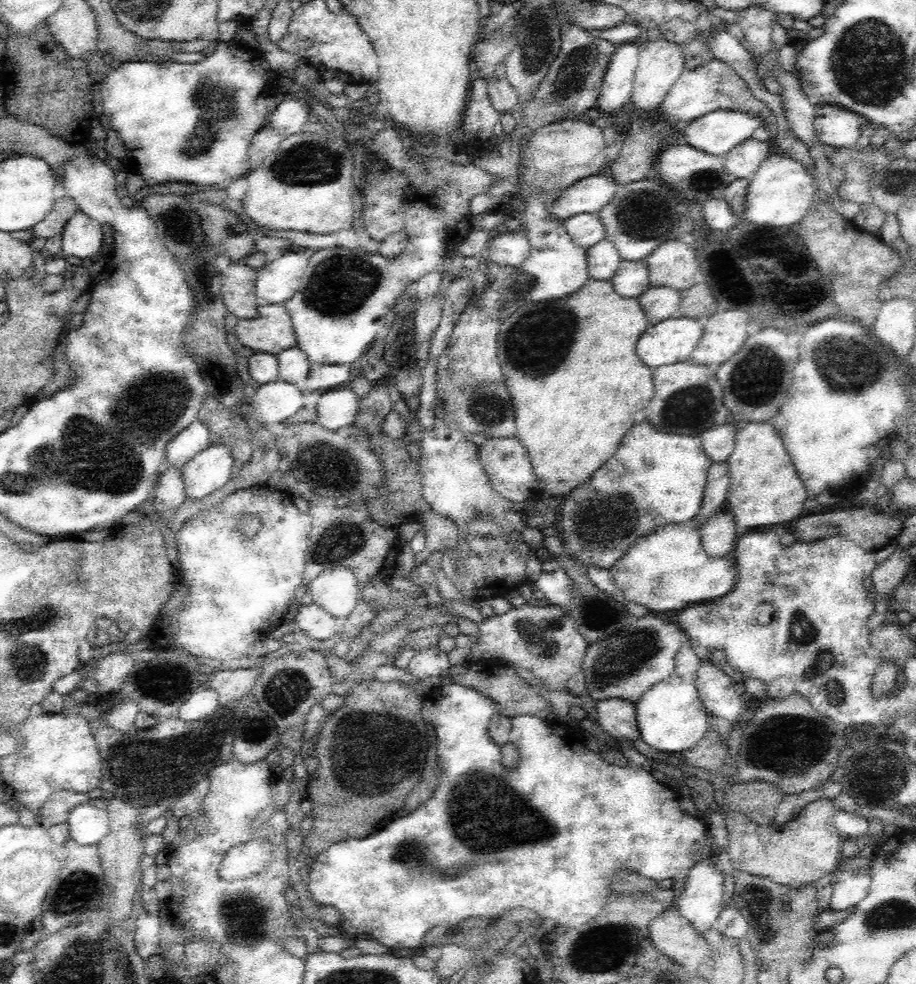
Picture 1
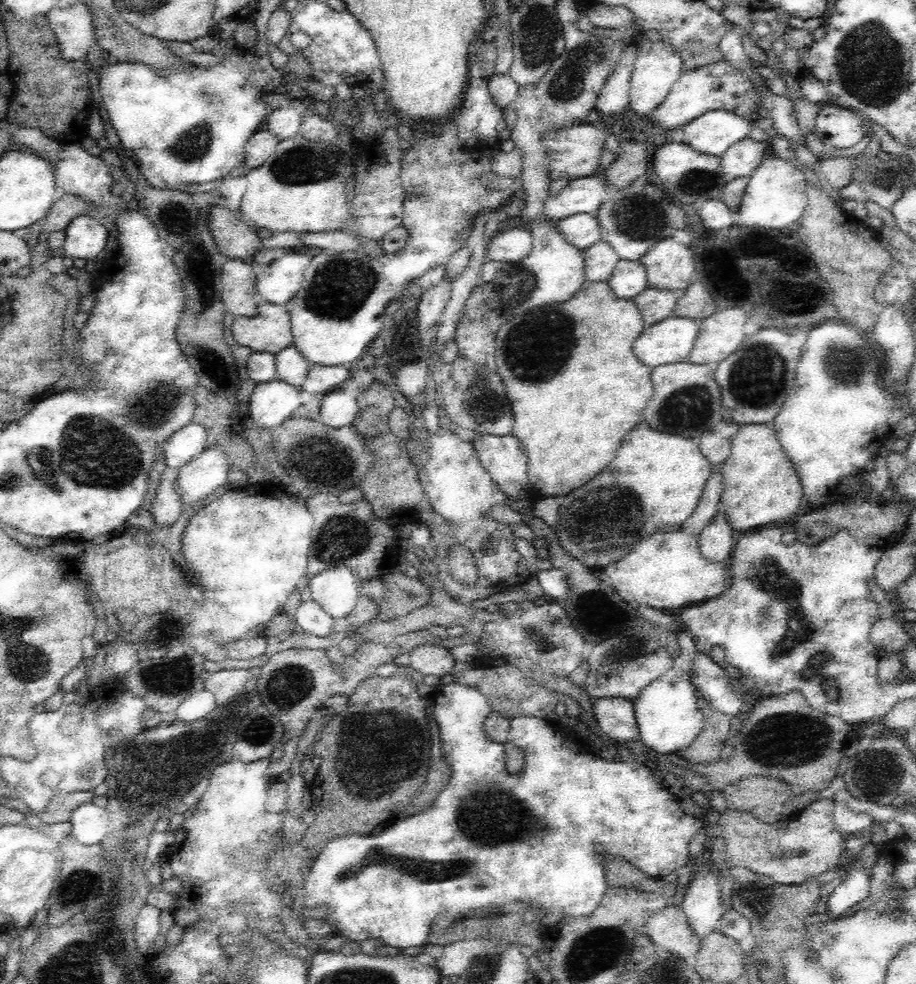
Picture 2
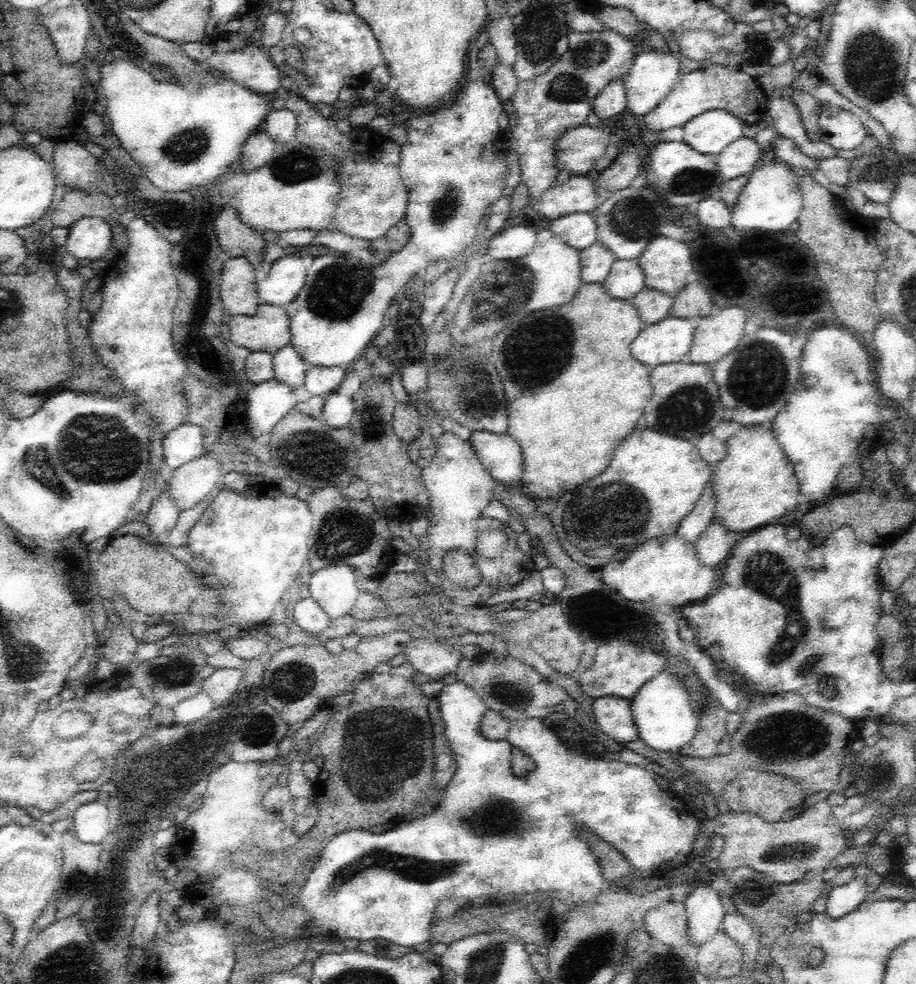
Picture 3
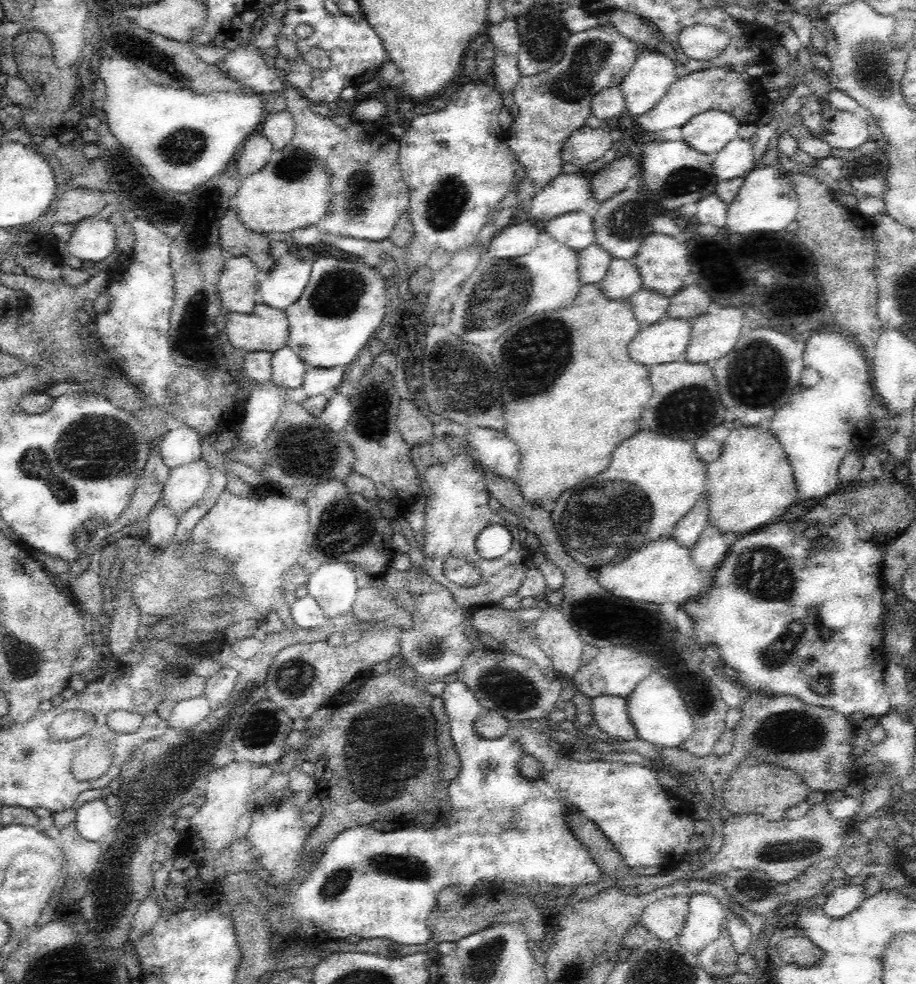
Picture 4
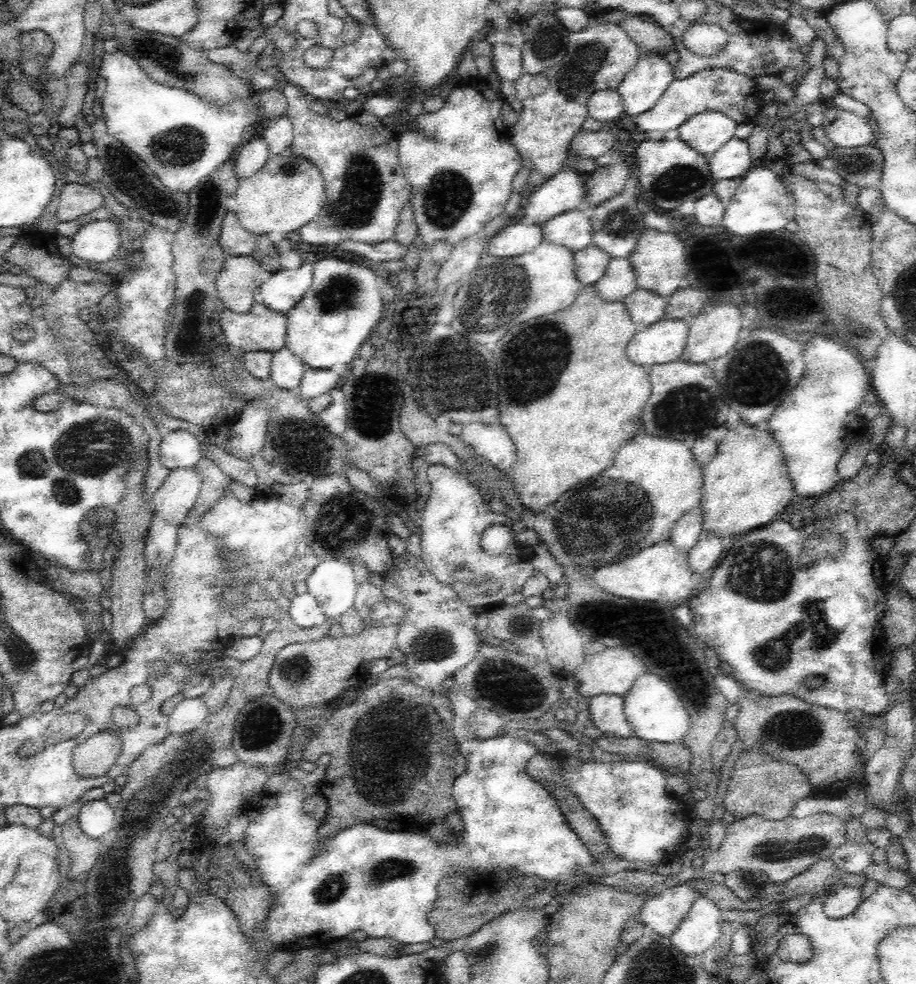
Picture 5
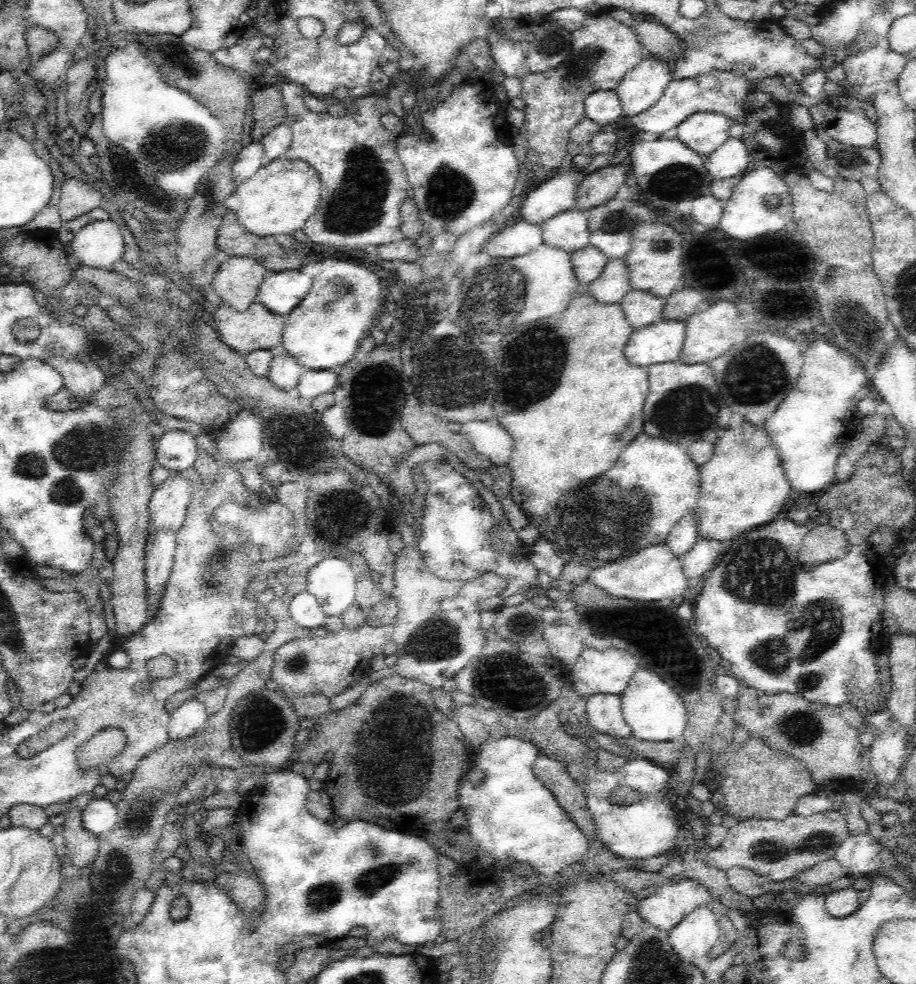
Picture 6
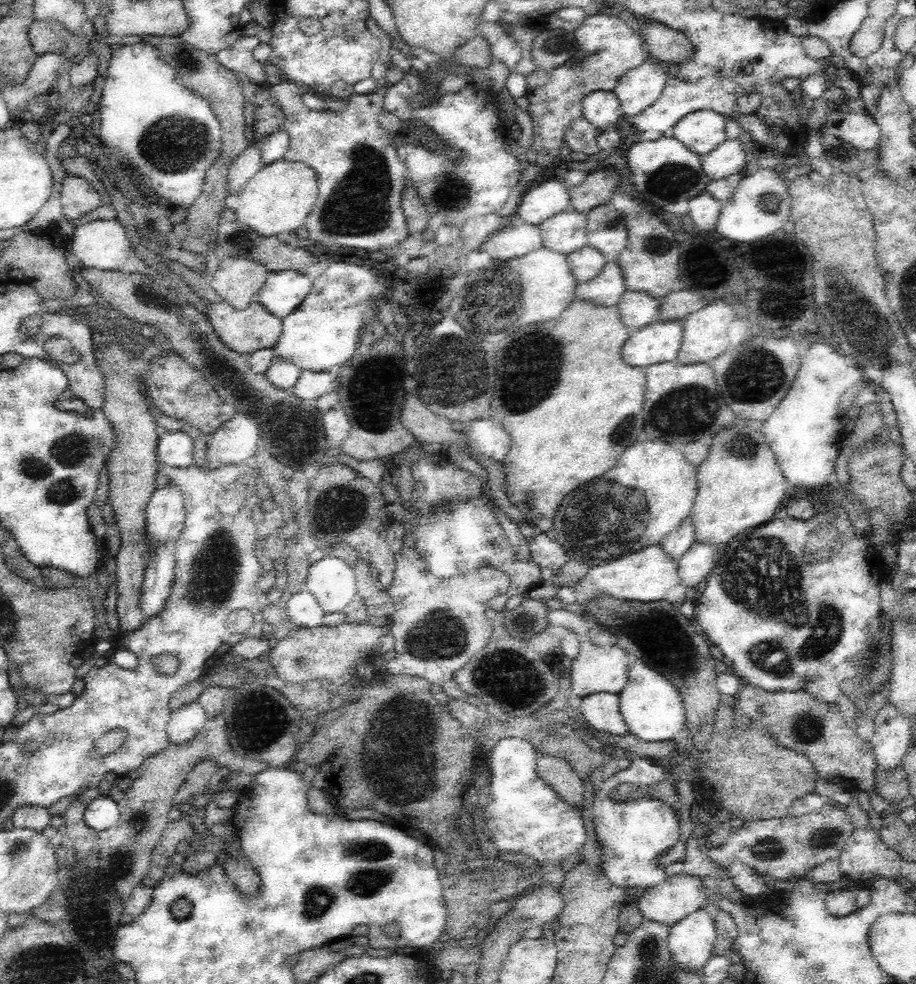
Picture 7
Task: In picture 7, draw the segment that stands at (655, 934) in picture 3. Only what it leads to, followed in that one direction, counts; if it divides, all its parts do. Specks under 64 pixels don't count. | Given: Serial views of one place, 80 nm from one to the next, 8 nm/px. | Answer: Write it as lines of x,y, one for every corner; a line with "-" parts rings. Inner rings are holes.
682,872
665,877
656,886
646,888
637,905
645,920
670,927
680,919
696,913
696,910
718,910
706,901
702,879

